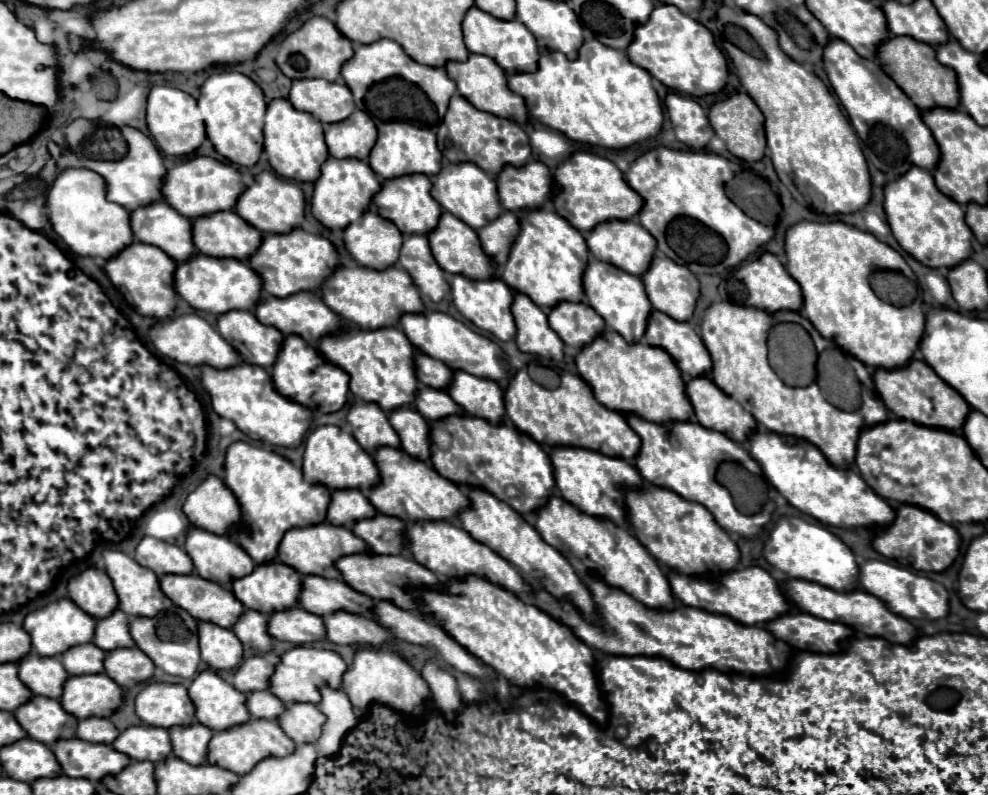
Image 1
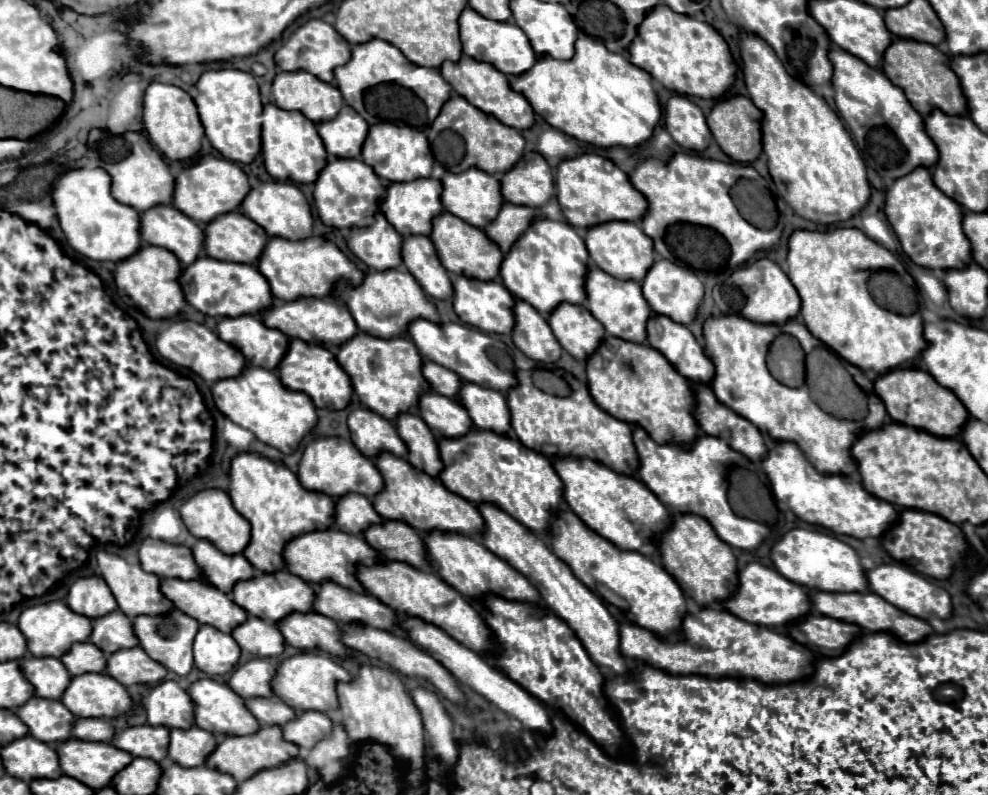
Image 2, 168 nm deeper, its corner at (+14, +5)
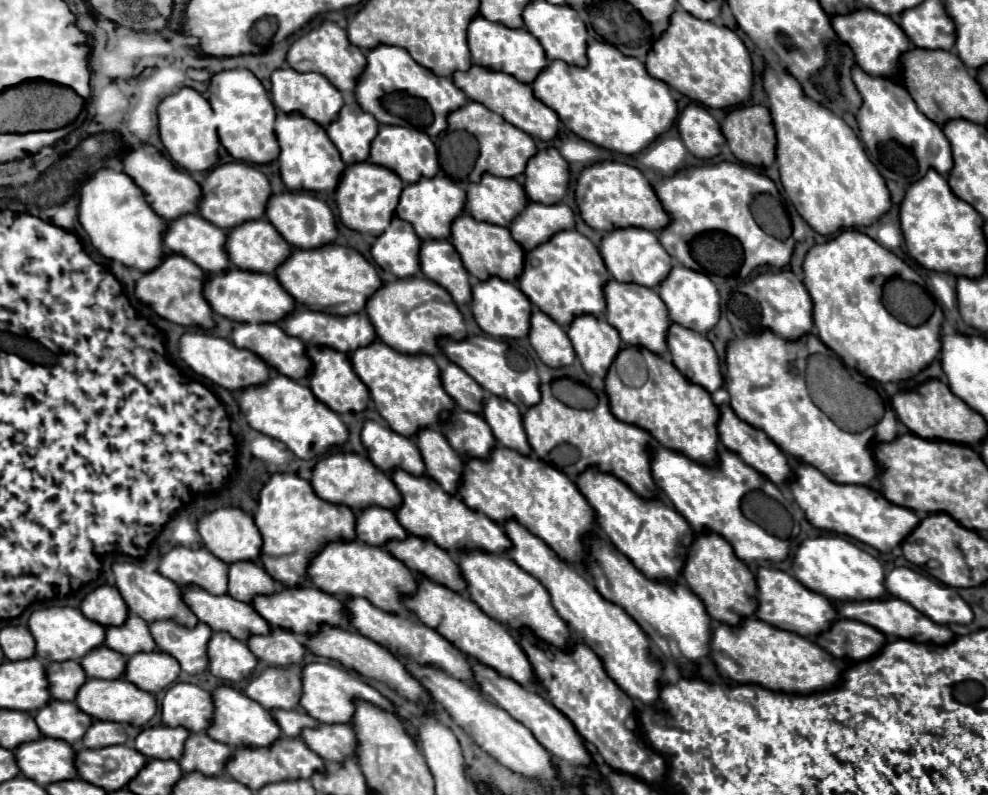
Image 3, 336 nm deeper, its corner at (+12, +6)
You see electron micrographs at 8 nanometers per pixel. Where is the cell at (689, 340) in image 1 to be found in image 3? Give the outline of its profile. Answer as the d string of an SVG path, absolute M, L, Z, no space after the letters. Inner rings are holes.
M672 324L668 330L668 348L674 366L688 380L704 386L708 392L714 392L722 386L720 360L706 336Z

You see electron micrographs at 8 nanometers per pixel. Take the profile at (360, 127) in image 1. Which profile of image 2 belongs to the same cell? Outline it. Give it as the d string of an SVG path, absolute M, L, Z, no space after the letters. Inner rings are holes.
M344 105L334 119L318 123L318 135L330 155L360 157L362 143L368 135L368 123L352 107Z

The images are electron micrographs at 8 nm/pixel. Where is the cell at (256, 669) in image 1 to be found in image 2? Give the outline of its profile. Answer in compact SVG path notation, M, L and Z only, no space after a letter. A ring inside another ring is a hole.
M250 659L248 663L234 669L228 685L242 697L272 697L270 679L274 677L276 661L274 659Z

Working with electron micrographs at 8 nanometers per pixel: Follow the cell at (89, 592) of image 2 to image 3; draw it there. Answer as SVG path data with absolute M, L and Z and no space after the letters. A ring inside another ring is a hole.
M106 584L90 592L82 600L80 610L86 618L102 626L122 626L130 614L124 598L120 598L120 592L114 586Z

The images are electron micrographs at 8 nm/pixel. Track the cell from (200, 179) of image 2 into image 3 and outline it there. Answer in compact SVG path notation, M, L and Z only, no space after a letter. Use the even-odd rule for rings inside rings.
M230 162L230 164L220 164L216 166L204 180L202 184L202 200L200 200L200 214L208 222L232 230L244 222L250 220L260 220L266 212L266 204L272 196L272 188L268 178L256 170L254 166L248 166L244 162Z

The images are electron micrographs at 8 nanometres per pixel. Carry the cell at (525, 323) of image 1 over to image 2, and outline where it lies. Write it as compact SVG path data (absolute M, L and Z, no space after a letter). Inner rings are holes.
M516 299L514 303L514 331L512 341L514 345L534 361L554 363L560 357L560 343L552 335L548 321L526 301Z

